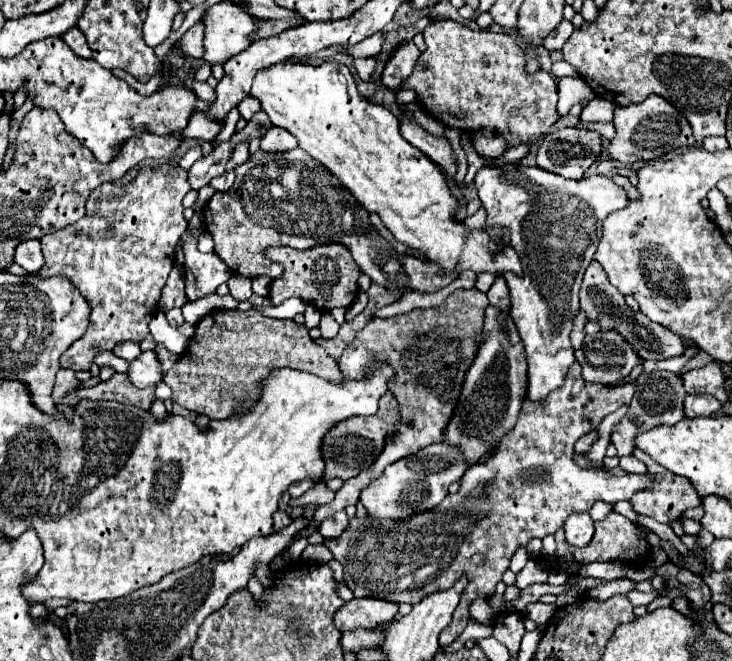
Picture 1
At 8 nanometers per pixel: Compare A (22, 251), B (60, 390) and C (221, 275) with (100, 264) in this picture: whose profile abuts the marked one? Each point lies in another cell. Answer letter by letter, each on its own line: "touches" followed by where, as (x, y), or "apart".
A: touches (42, 255)
B: touches (68, 369)
C: touches (182, 233)

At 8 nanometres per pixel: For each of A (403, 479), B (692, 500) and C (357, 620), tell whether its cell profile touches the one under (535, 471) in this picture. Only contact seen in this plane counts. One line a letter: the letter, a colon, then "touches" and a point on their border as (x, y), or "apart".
A: touches (406, 517)
B: touches (645, 487)
C: touches (377, 598)

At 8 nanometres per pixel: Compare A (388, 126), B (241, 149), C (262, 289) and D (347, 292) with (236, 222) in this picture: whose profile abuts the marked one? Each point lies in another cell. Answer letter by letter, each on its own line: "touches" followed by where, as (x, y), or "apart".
A: touches (336, 177)
B: touches (242, 163)
C: touches (263, 275)
D: touches (307, 248)

